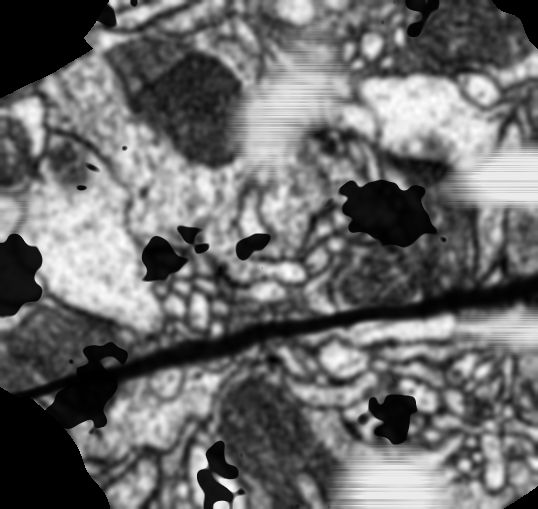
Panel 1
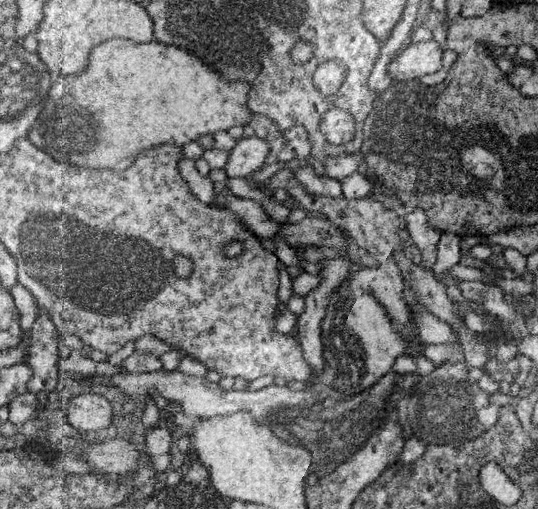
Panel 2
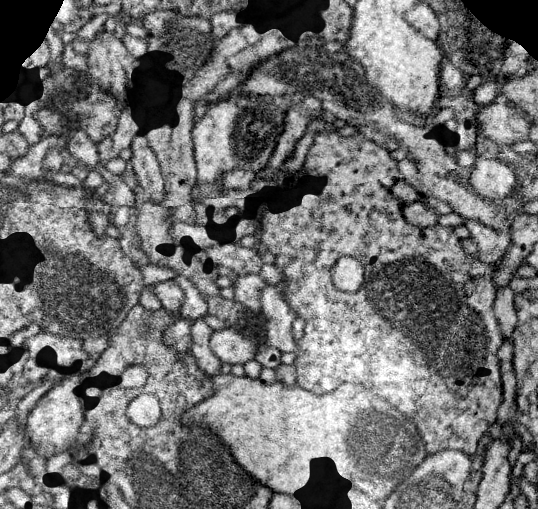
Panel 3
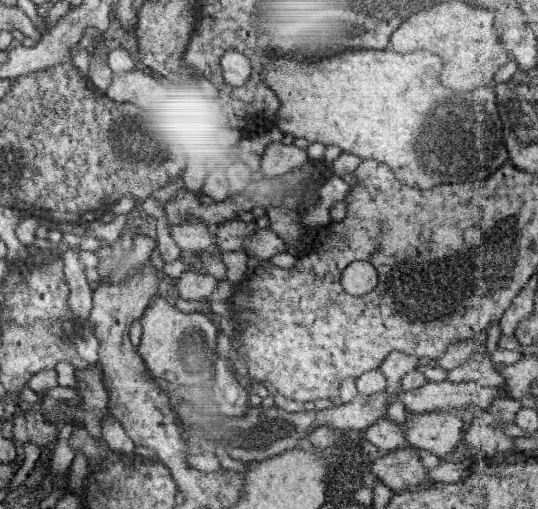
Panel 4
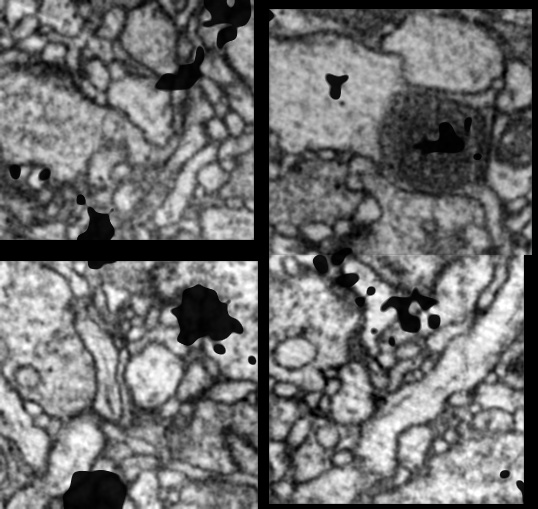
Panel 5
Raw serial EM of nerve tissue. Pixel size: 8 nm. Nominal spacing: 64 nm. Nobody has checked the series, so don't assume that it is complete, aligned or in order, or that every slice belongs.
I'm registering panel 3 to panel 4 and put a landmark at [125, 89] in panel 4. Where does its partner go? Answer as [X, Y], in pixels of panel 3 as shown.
[54, 341]

